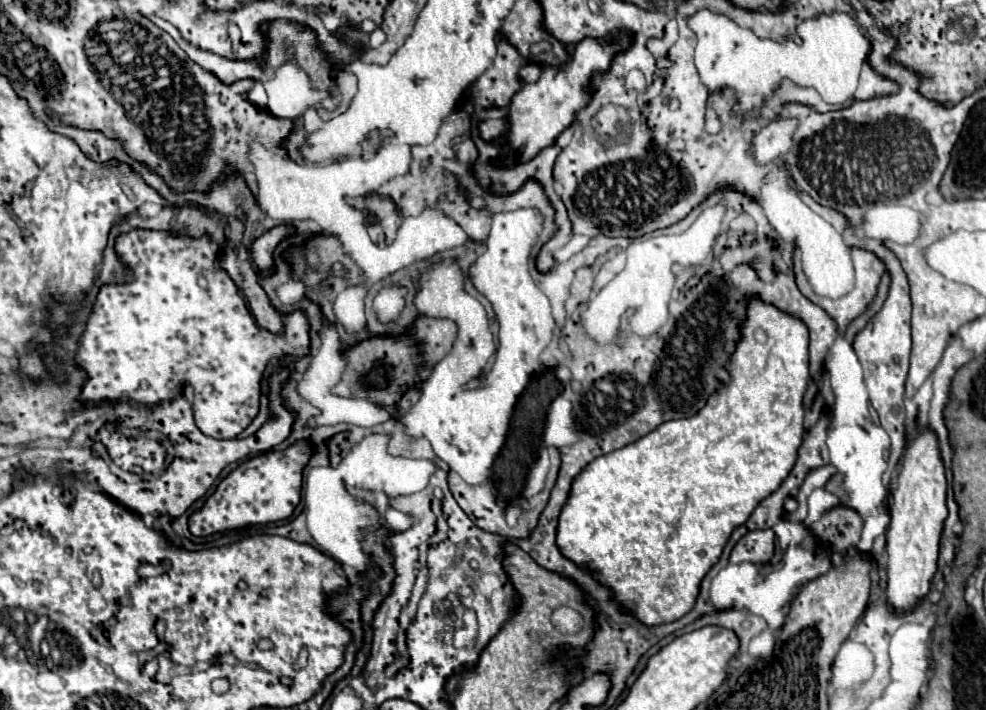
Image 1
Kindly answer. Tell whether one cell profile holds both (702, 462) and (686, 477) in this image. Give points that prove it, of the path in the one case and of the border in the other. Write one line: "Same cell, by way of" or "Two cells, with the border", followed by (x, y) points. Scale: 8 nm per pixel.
Same cell, by way of (691, 468)

